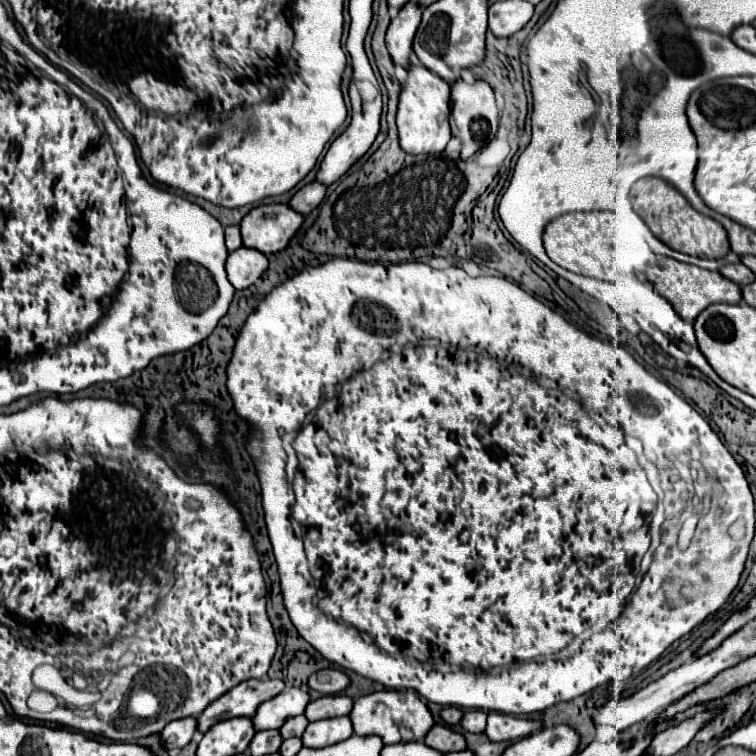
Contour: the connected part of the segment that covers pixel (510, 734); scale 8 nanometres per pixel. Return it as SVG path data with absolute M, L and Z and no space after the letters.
M490 713L488 725L486 725L486 735L490 737L490 741L516 741L516 739L524 739L540 729L544 729L542 719L522 719L522 717L514 717L514 715Z

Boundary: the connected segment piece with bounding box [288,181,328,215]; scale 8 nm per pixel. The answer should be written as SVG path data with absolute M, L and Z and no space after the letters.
M318 181L308 183L308 185L304 185L304 187L290 199L288 205L290 205L292 209L308 215L310 211L314 211L314 209L324 201L326 189L328 189L328 185L324 185L324 183L318 183Z

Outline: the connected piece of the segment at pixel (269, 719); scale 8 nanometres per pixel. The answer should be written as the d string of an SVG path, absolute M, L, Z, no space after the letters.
M292 687L286 693L282 691L272 701L266 701L264 705L260 705L260 709L256 711L252 719L256 723L256 731L280 729L286 719L302 715L308 703L310 703L310 695L304 689Z

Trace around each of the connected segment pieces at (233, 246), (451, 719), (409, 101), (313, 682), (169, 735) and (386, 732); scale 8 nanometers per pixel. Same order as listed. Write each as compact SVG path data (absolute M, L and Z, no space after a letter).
M226 227L226 247L230 251L236 251L242 247L242 235L240 235L240 227Z
M446 707L446 709L442 709L440 715L442 715L442 719L444 719L448 725L458 725L458 723L462 721L464 711L458 709L458 707Z
M416 59L408 65L408 79L402 83L400 97L398 97L398 113L396 113L396 127L400 137L400 147L410 155L428 155L428 153L442 153L450 141L450 85L442 81L436 73L420 65Z
M322 669L308 679L308 685L320 693L330 695L330 693L344 691L350 685L350 677L338 669Z
M186 717L186 719L176 719L166 725L162 731L162 741L166 749L174 747L184 747L186 743L192 741L192 737L198 733L198 719L196 717Z
M386 689L364 695L356 699L350 717L356 735L378 735L386 745L402 741L400 727L410 727L414 731L414 741L424 741L424 735L434 727L432 713L412 689Z

